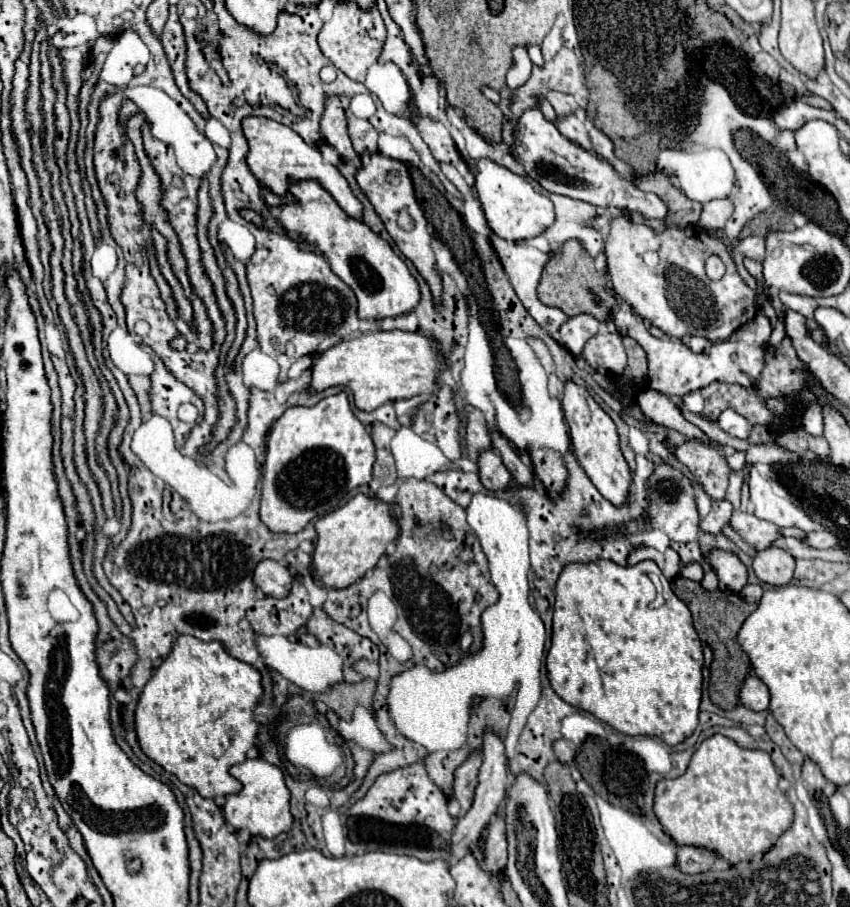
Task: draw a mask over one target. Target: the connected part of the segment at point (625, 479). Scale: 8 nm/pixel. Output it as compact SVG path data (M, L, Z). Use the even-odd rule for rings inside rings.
M572 379L564 383L562 411L564 411L564 423L570 427L574 457L578 459L578 463L582 463L582 469L586 471L586 475L590 475L594 487L614 505L622 505L630 487L630 469L620 451L620 439L614 421L596 403L596 399L588 393L588 389L574 383Z

